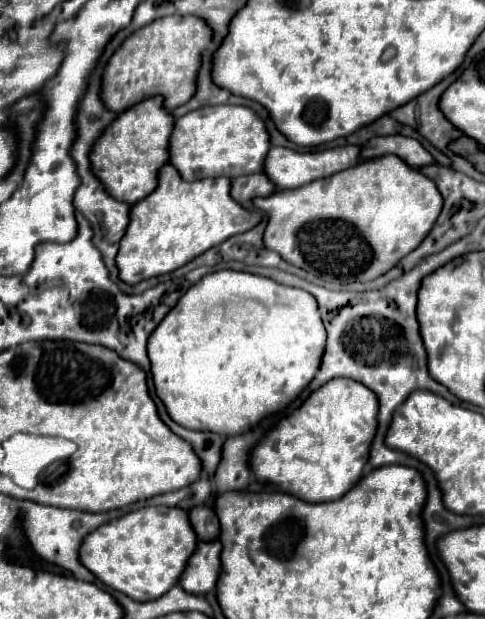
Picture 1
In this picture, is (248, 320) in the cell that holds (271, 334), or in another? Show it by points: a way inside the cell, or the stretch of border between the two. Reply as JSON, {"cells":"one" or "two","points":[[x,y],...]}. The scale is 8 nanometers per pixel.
{"cells":"one","points":[[258,331]]}

